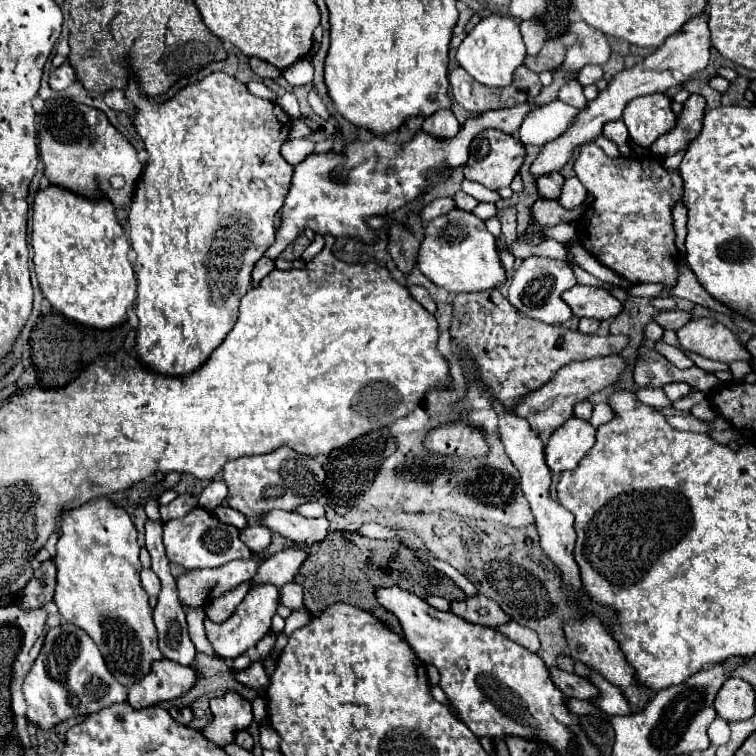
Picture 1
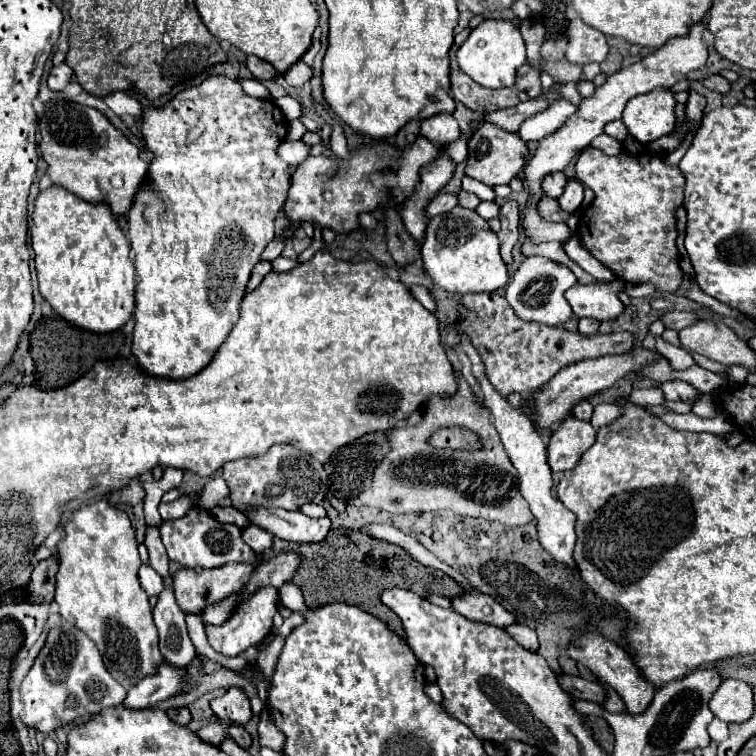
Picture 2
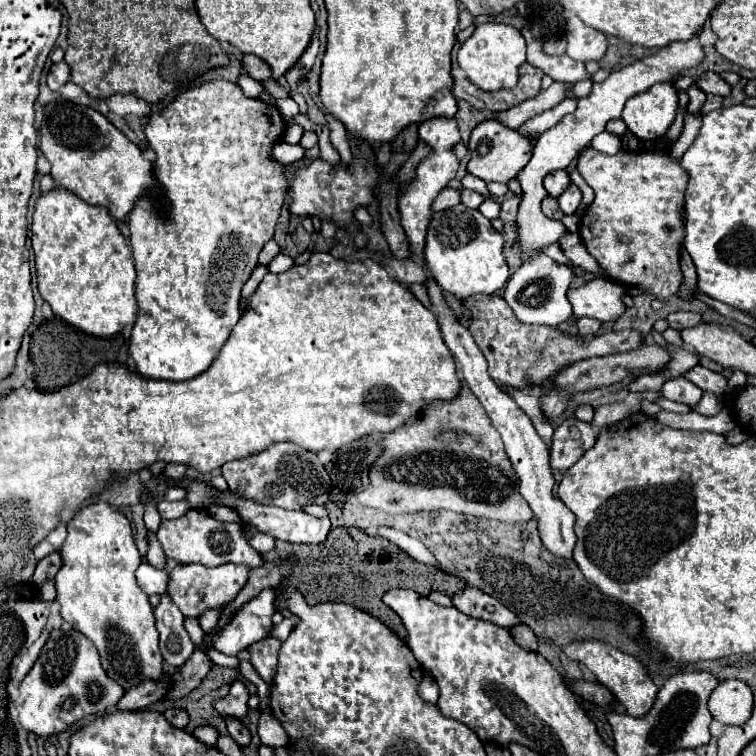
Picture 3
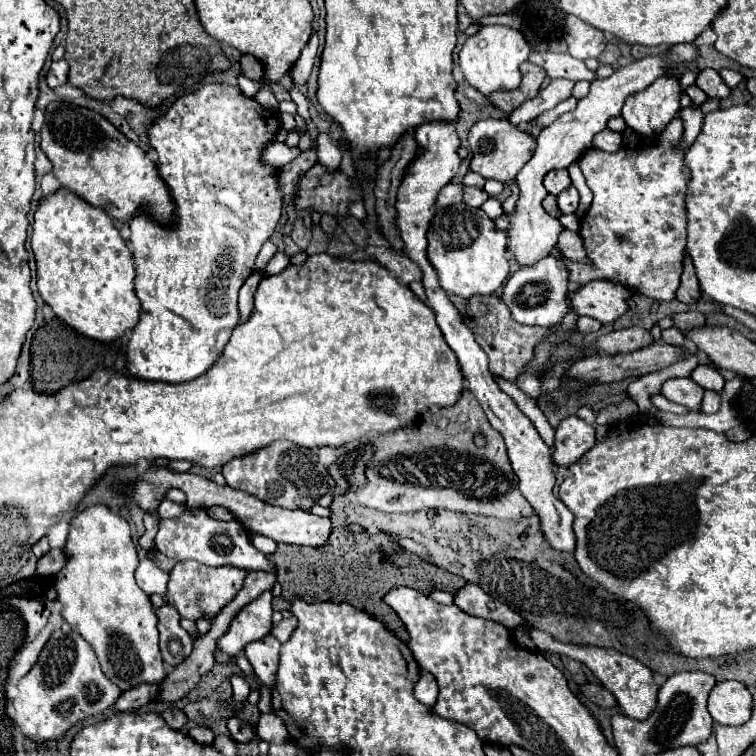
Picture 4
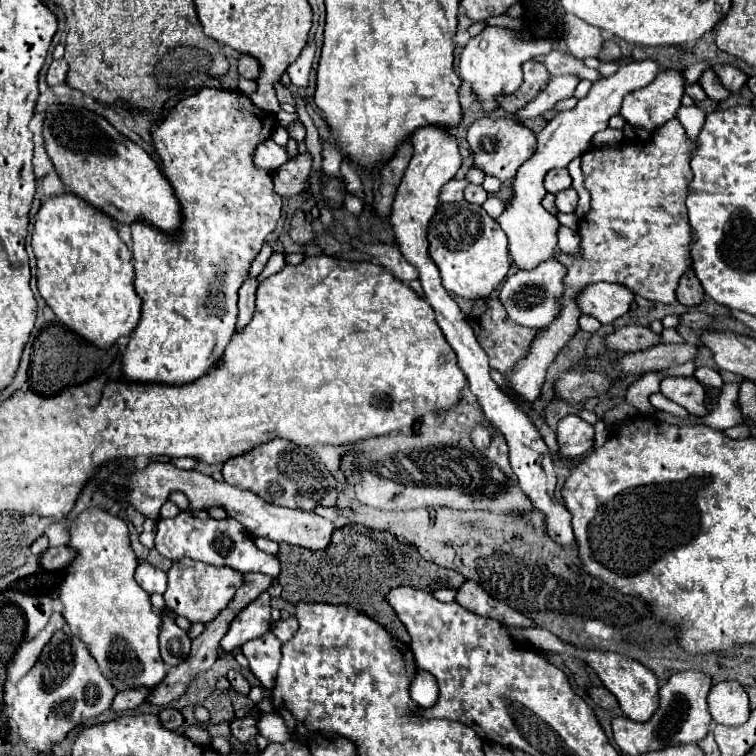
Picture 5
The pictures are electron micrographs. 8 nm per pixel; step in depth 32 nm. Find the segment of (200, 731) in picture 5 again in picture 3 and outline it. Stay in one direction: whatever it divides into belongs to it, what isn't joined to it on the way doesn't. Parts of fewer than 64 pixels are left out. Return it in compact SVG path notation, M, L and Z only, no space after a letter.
M202 726L202 728L196 728L192 732L196 738L200 738L200 742L208 744L208 746L216 746L218 738L220 738L220 732L216 726Z

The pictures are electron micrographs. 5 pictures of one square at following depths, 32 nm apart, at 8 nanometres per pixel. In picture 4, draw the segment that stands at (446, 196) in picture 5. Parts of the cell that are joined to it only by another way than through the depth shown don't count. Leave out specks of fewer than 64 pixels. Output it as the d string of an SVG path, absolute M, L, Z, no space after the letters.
M446 184L436 198L436 208L446 208L450 204L462 202L462 188L462 184Z

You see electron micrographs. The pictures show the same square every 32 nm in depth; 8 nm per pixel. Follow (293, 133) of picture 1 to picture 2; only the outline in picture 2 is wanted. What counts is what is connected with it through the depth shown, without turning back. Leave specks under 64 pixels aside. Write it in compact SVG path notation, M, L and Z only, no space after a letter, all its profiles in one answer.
M299 119L292 120L289 123L288 135L286 137L286 140L290 140L291 142L300 140L307 131L308 130L299 121Z

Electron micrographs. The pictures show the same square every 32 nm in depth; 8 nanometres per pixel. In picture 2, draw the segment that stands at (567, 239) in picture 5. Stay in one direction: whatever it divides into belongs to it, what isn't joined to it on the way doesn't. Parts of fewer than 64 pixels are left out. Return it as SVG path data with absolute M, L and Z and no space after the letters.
M578 236L570 238L568 242L564 242L564 250L566 250L566 254L568 254L582 270L586 270L588 274L592 274L596 280L602 280L602 282L616 282L616 280L618 280L606 266L602 266L602 264L580 244Z

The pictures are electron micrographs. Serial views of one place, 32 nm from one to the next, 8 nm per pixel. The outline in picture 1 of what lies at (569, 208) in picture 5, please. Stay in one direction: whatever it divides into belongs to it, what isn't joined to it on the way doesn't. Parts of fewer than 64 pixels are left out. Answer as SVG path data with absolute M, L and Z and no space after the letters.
M572 176L572 178L566 178L558 202L560 202L564 208L576 208L576 206L584 204L586 196L588 196L588 192L586 192L586 188L582 186L582 182L580 182L576 176Z

